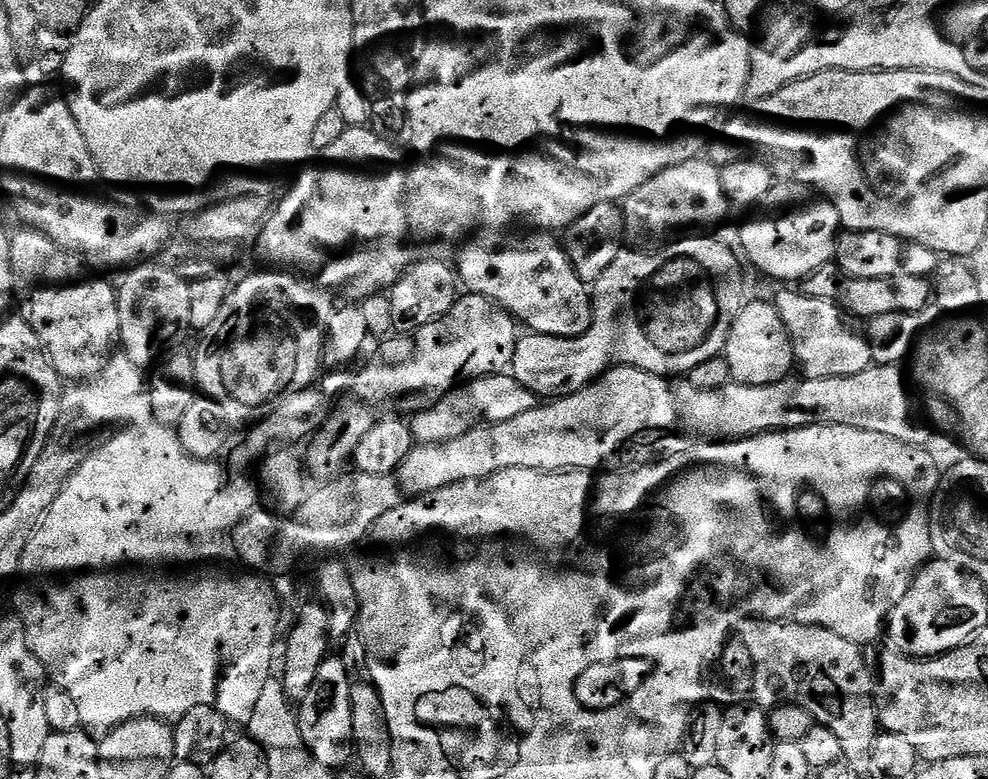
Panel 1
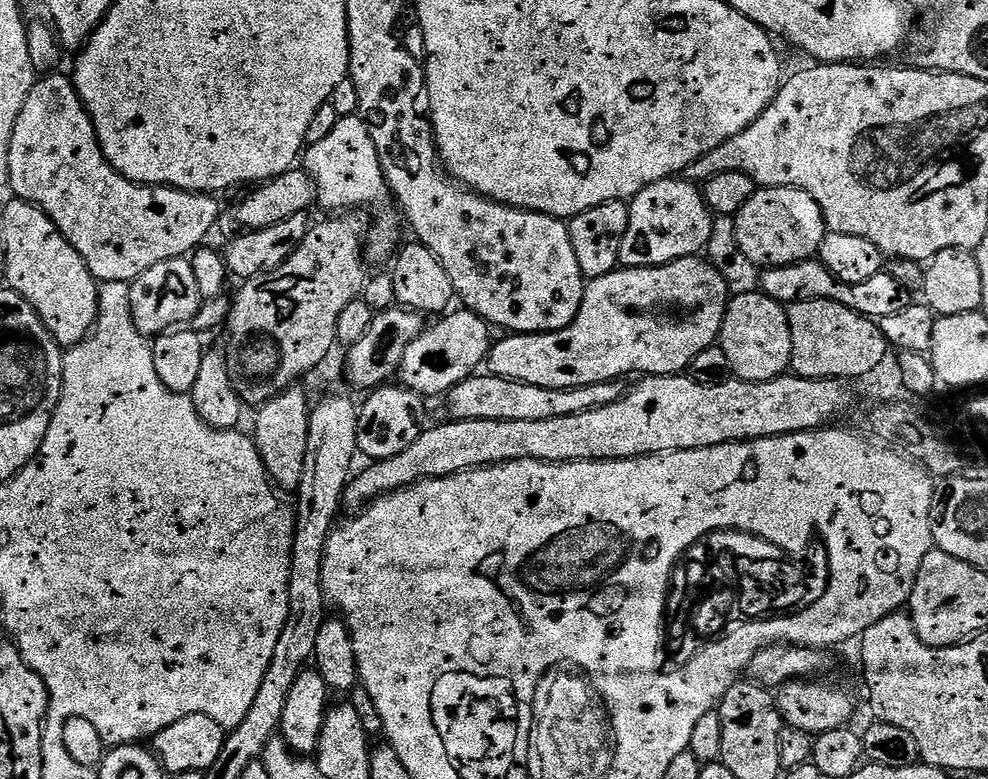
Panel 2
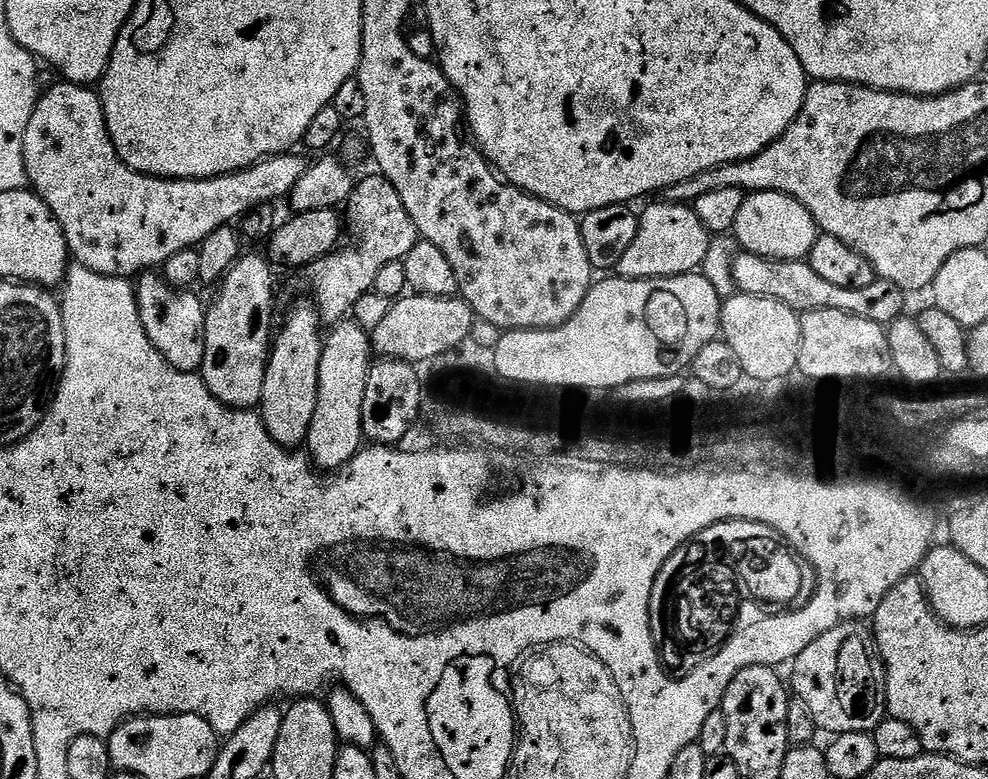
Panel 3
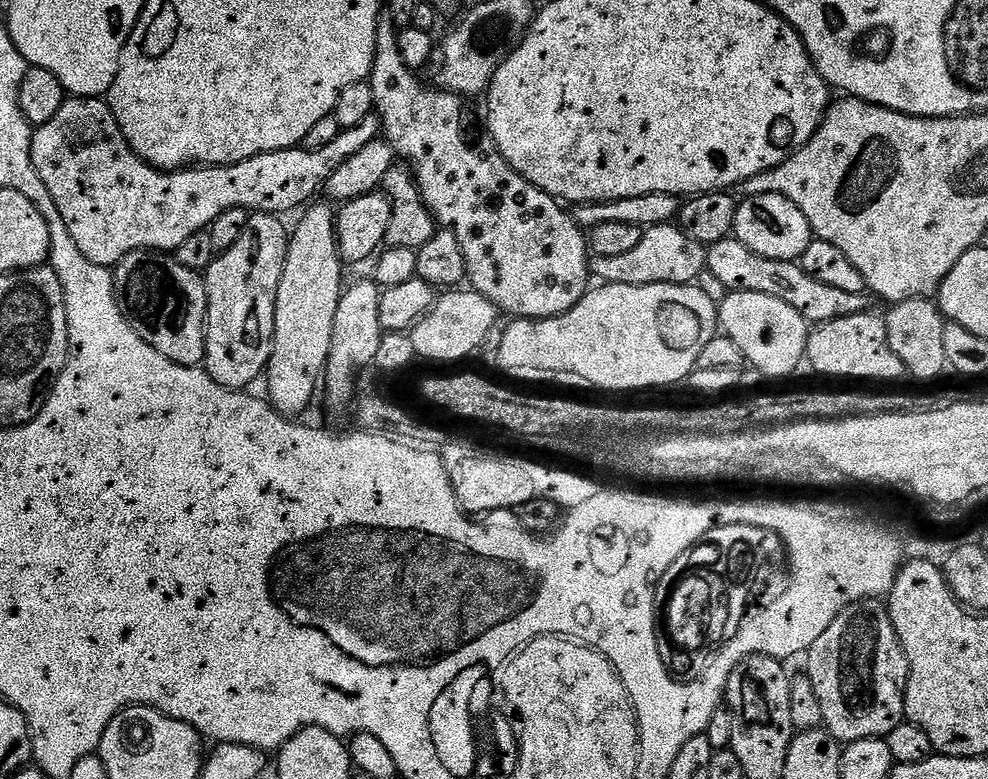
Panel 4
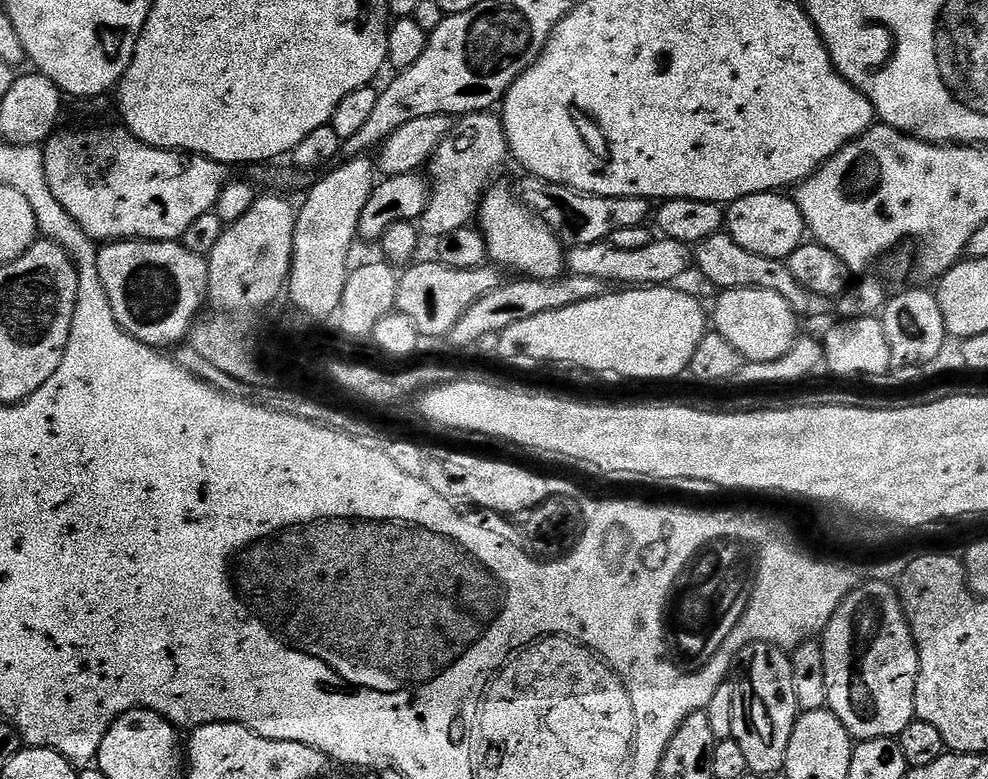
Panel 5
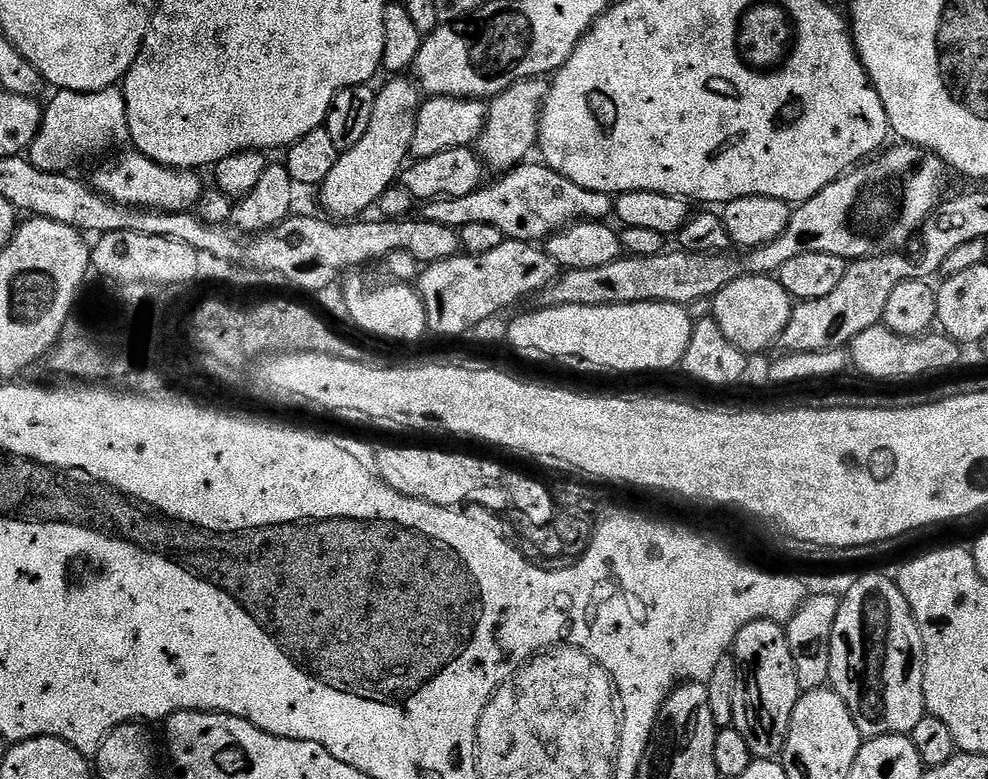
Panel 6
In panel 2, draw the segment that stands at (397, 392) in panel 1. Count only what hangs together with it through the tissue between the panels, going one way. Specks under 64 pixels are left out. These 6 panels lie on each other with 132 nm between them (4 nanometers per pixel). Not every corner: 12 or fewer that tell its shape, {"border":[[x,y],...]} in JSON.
{"border":[[449,311],[406,348],[398,380],[451,393],[485,363],[493,329]]}

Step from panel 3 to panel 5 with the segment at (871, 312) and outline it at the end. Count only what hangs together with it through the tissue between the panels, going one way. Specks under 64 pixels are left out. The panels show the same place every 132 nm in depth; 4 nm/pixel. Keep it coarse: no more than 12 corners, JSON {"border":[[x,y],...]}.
{"border":[[727,231],[695,245],[716,287],[782,294],[797,317],[824,316],[829,297],[787,263],[742,250]]}

